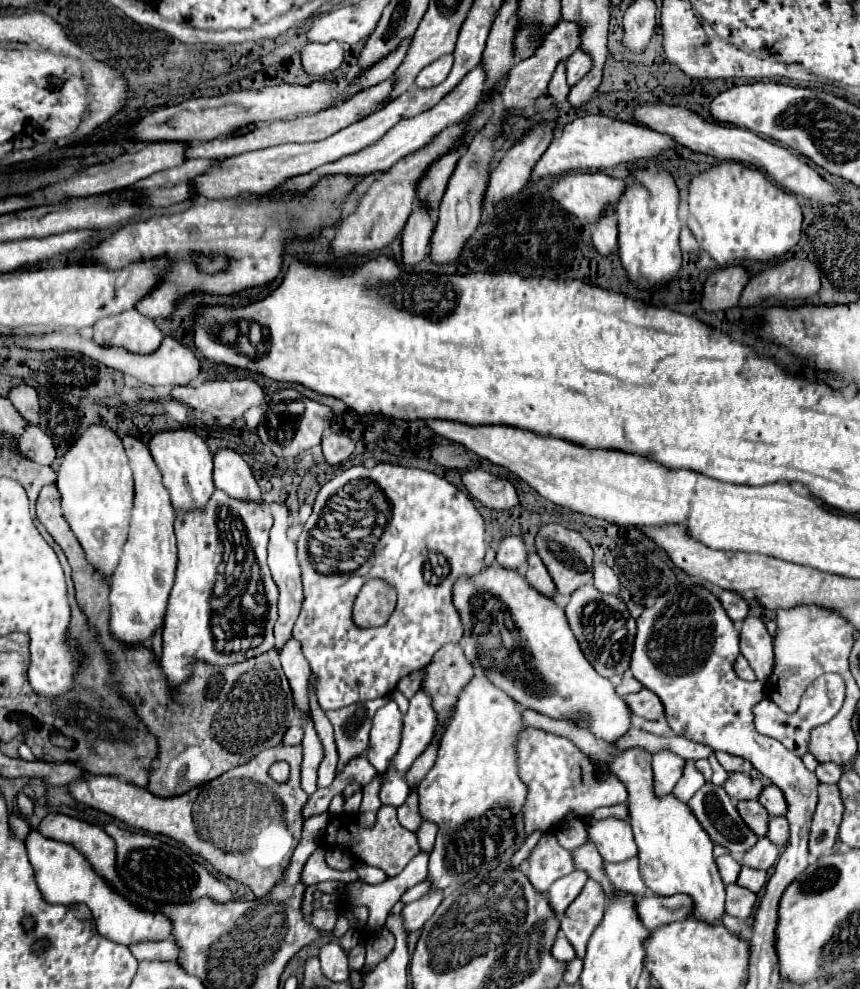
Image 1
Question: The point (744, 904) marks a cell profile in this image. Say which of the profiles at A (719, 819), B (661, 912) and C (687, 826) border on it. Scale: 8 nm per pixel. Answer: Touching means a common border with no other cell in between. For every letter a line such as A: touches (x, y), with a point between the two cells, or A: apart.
A: apart
B: apart
C: touches (724, 898)

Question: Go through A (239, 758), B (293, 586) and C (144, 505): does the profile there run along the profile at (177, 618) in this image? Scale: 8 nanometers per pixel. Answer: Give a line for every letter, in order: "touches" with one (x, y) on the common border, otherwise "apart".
A: touches (209, 664)
B: touches (268, 535)
C: touches (175, 568)

